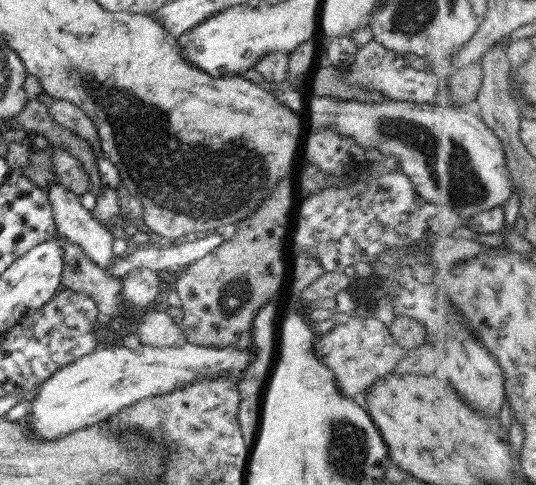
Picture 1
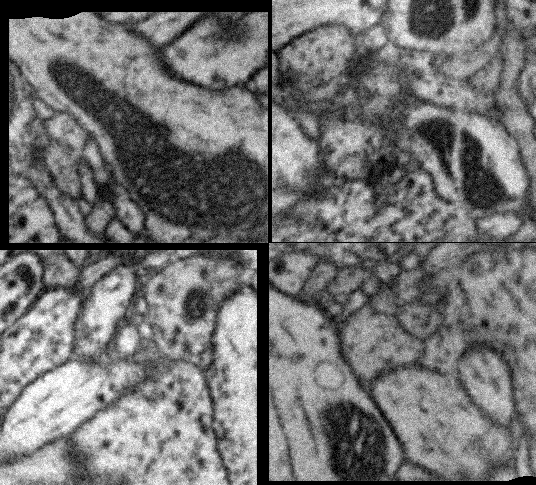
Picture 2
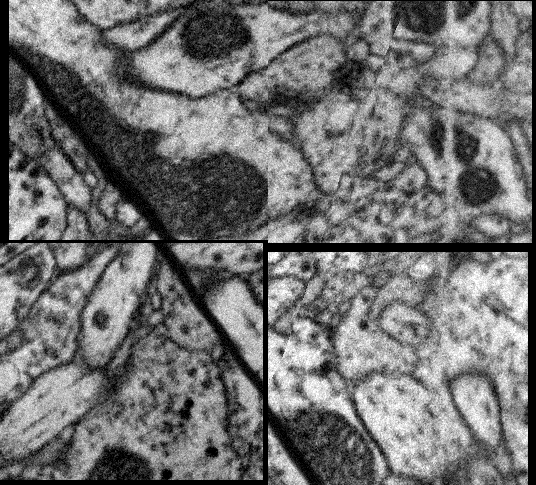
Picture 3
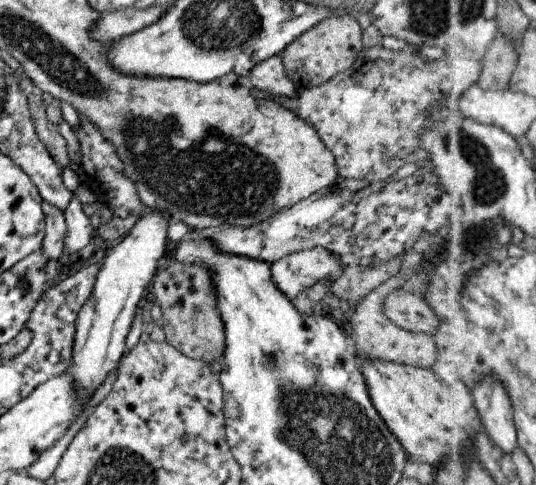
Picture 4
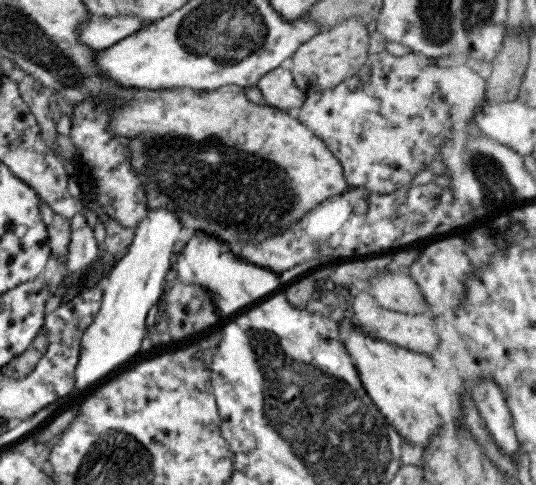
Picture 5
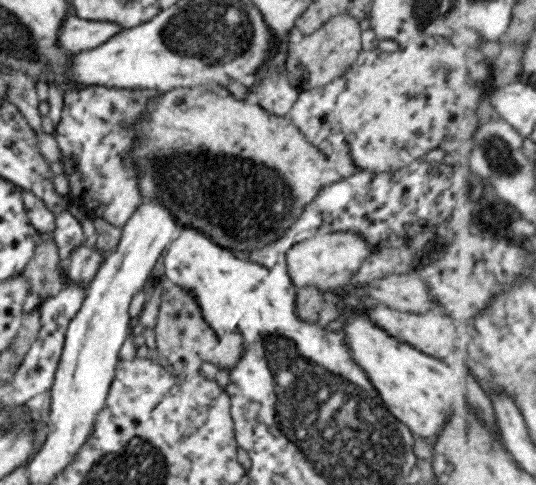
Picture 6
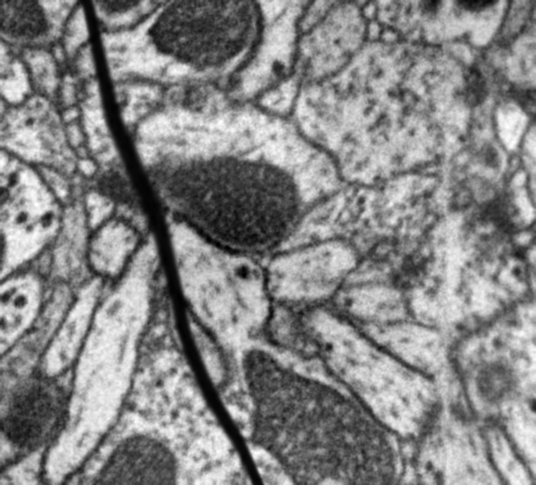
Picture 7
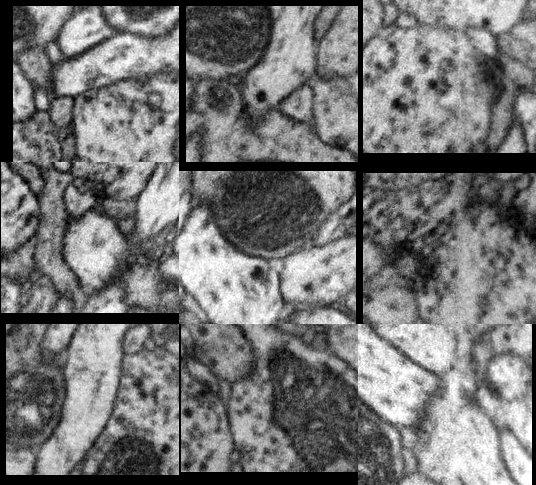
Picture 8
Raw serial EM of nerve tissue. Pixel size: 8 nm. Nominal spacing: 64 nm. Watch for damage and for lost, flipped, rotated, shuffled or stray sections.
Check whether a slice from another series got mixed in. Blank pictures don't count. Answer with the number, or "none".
none

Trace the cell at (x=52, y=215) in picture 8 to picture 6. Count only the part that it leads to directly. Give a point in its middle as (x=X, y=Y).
(x=44, y=279)

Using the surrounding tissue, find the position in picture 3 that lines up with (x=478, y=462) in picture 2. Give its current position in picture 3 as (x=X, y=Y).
(x=463, y=475)

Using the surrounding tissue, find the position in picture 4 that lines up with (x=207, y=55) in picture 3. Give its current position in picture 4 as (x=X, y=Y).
(x=215, y=39)

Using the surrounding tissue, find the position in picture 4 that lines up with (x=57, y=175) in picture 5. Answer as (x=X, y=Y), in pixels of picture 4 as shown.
(x=53, y=165)

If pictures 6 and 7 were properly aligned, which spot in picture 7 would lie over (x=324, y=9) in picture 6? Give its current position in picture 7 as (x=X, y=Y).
(x=326, y=2)

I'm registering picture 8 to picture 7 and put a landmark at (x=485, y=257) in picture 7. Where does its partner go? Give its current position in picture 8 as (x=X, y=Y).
(x=497, y=265)

